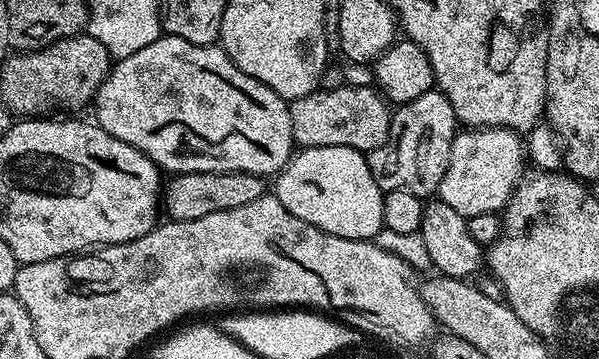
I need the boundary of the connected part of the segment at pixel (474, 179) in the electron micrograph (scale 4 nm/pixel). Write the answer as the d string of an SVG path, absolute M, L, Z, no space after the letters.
M467 128L456 131L449 150L449 166L441 178L438 199L453 206L465 217L477 214L499 214L506 209L511 195L525 175L525 140L511 128Z

